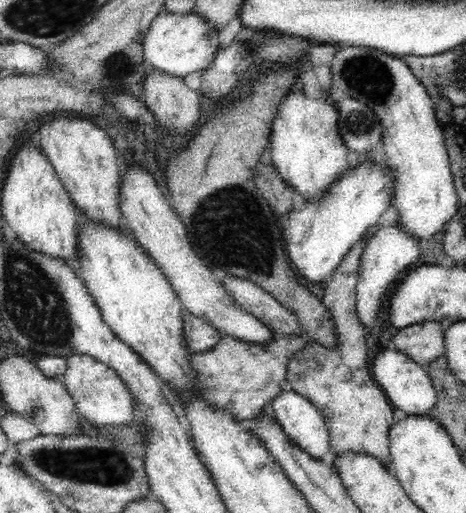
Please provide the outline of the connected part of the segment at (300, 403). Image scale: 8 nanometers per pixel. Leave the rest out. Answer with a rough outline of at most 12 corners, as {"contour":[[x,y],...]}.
{"contour":[[285,387],[272,417],[291,442],[317,460],[330,450],[323,415]]}

